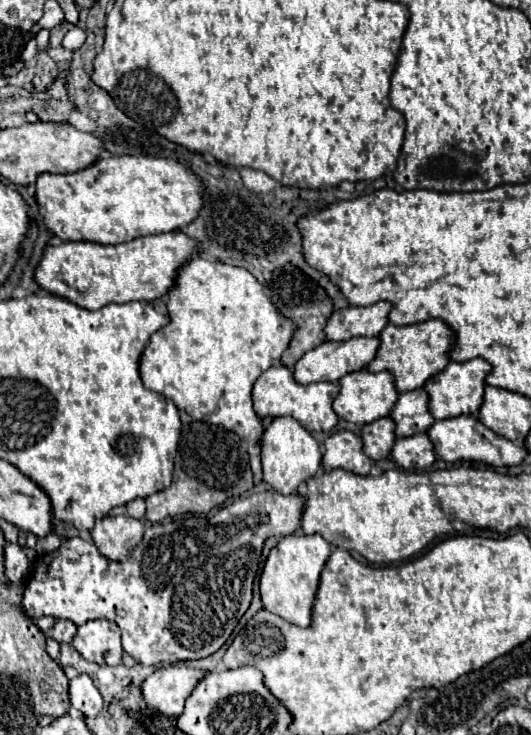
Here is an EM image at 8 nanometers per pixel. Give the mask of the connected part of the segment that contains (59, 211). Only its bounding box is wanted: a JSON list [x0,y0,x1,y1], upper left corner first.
[36,156,202,244]

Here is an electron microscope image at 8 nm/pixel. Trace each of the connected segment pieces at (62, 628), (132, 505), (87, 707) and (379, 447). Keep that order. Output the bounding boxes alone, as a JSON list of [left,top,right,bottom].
[[46,620,76,642],[124,498,146,520],[70,674,102,718],[362,418,396,460]]

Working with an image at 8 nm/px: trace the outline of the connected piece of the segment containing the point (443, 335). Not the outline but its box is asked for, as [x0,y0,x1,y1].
[368,320,456,392]

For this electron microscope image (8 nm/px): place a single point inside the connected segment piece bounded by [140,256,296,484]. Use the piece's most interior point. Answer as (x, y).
(224, 332)

